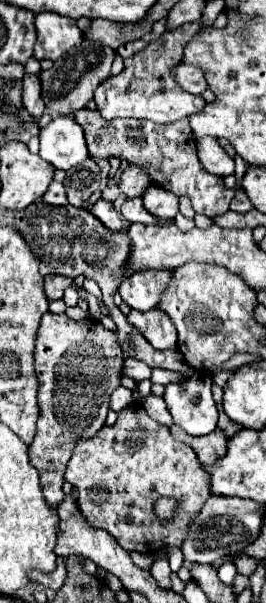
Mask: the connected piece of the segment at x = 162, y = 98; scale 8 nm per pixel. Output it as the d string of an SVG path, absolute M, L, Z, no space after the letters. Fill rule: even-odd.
M201 19L193 23L185 23L173 31L165 31L157 41L149 43L143 51L135 53L133 57L125 59L125 67L117 77L105 79L95 91L97 111L105 119L115 117L135 117L135 119L149 119L153 123L171 123L193 113L199 113L207 103L203 97L191 95L181 89L173 77L173 67L181 63L185 45L193 39L195 33L201 29Z

